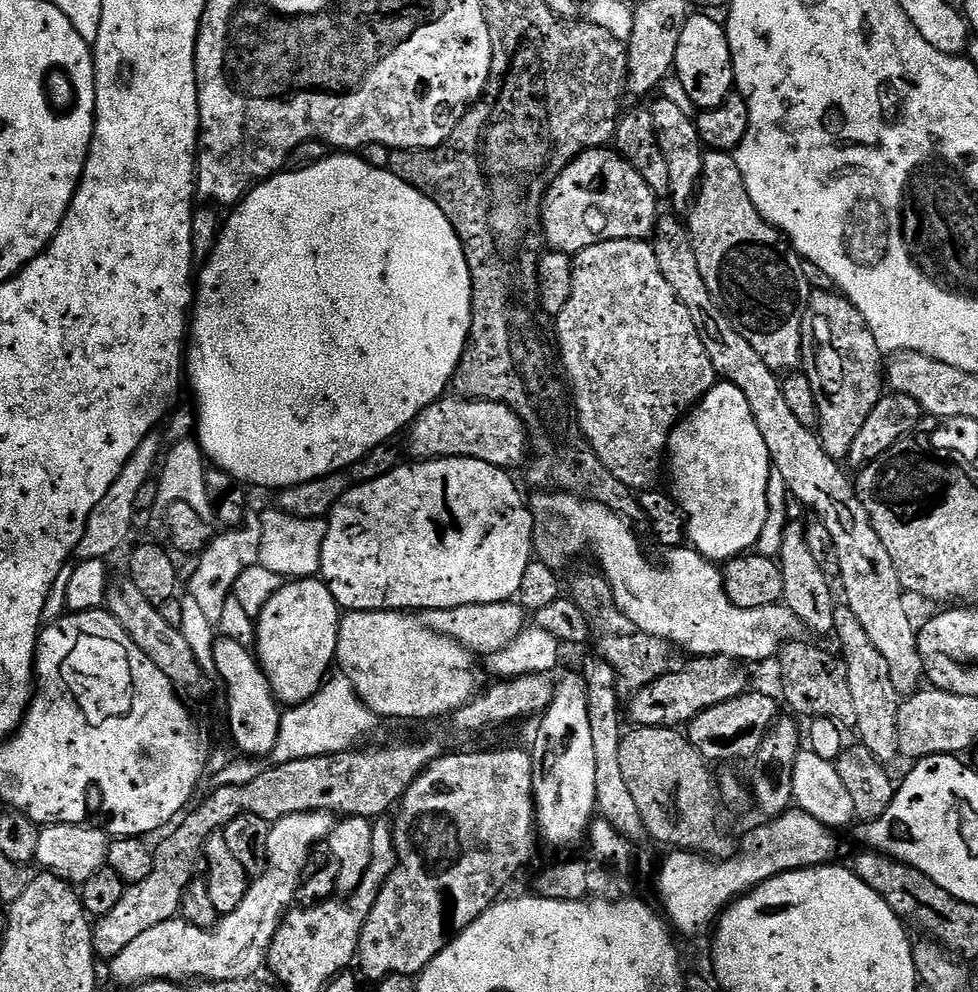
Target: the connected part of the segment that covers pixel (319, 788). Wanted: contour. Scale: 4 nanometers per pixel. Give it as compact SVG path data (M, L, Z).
M420 740L417 744L388 744L385 748L360 751L335 752L329 756L272 764L259 772L254 782L246 782L246 786L213 789L206 800L200 805L197 803L171 829L173 832L160 845L155 845L152 868L146 878L137 884L127 885L122 902L118 902L110 914L95 921L92 930L95 955L111 958L121 954L130 942L134 942L134 938L146 934L146 930L177 919L184 891L197 875L196 863L201 863L204 843L215 832L234 822L234 818L242 814L258 814L258 818L275 822L290 814L307 812L331 812L340 818L380 818L399 805L420 771L445 755L446 748L440 740Z

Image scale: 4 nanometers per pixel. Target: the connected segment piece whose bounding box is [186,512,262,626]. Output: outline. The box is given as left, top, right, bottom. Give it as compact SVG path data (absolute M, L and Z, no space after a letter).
M250 512L244 517L244 523L239 528L225 529L217 533L208 547L199 555L197 559L199 562L189 582L187 579L186 592L192 595L205 617L215 626L220 622L224 603L231 595L242 570L260 561L261 522L259 513L256 515L255 512Z

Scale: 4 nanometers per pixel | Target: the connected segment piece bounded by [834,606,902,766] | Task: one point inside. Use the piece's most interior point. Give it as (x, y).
(876, 700)

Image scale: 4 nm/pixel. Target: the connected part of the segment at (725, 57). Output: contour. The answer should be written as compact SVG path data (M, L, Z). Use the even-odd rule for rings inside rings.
M689 15L688 21L682 26L682 38L678 38L678 54L676 55L675 79L682 82L682 90L690 98L690 102L697 109L717 108L722 106L729 96L733 95L736 82L736 72L732 69L732 47L728 41L728 34L723 23L715 20L715 15Z

